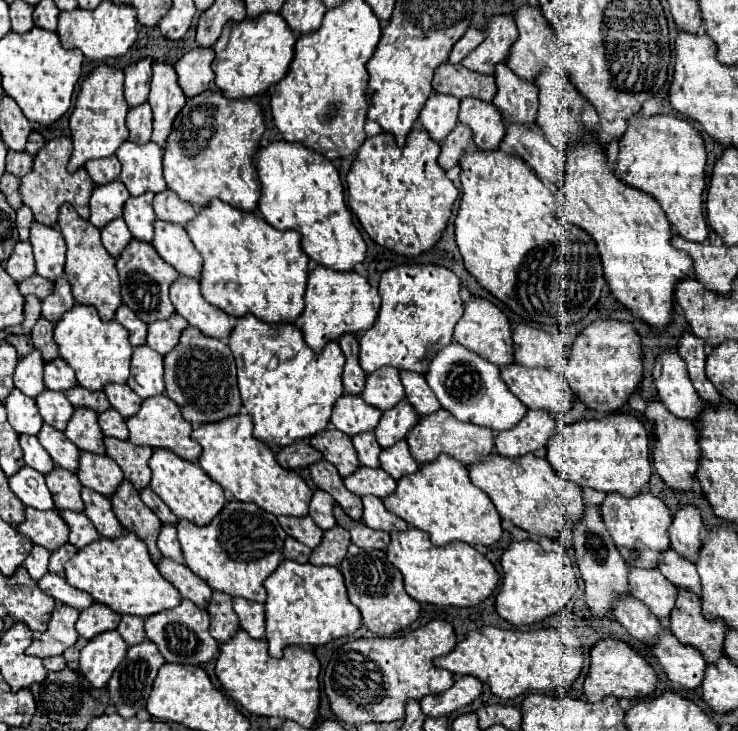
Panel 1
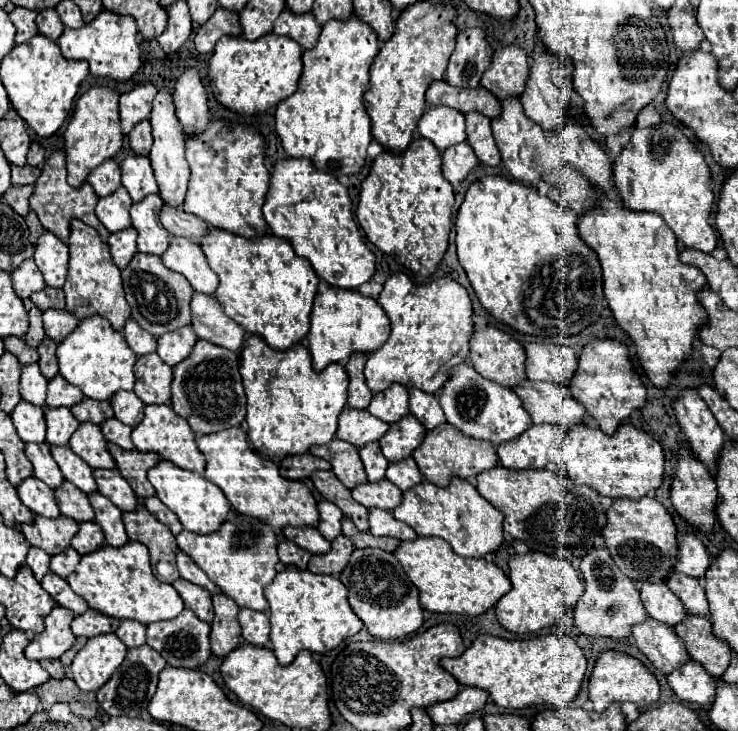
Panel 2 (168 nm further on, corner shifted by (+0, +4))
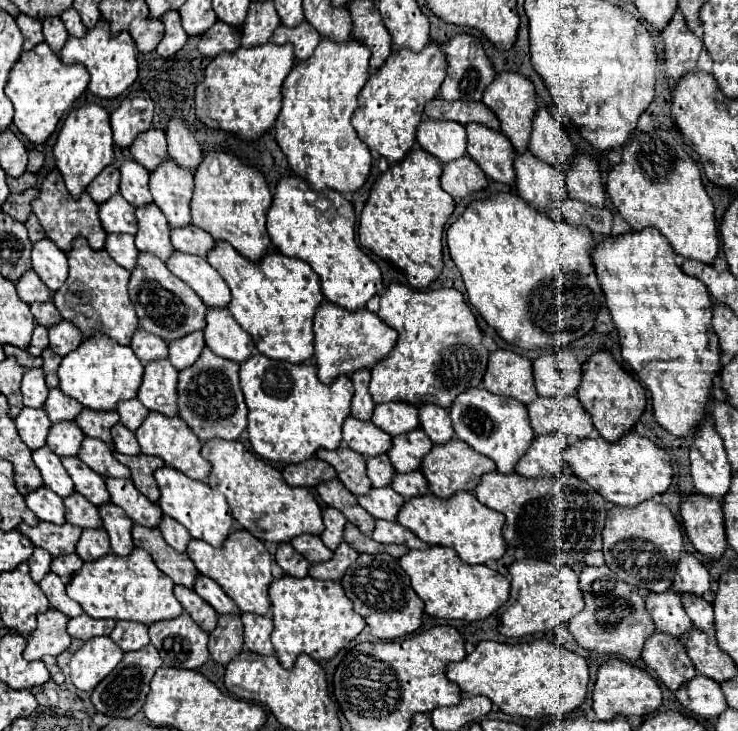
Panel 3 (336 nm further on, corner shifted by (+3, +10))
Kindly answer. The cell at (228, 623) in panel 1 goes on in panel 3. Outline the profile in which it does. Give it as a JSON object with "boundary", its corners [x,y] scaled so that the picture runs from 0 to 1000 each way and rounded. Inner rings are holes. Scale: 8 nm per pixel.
{"boundary":[[[321,841],[297,844],[291,863],[283,866],[283,893],[297,910],[308,910],[329,891],[329,855]]]}

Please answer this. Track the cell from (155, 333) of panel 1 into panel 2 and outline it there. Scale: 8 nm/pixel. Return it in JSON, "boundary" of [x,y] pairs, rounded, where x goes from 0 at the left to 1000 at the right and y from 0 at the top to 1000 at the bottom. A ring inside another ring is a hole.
{"boundary":[[[257,445],[244,447],[241,453],[230,453],[230,456],[214,461],[211,483],[217,486],[217,491],[222,497],[236,502],[238,497],[244,497],[244,491],[255,488],[257,477],[260,477],[260,469],[266,469],[266,464],[268,461],[266,461],[266,456],[260,453]]]}

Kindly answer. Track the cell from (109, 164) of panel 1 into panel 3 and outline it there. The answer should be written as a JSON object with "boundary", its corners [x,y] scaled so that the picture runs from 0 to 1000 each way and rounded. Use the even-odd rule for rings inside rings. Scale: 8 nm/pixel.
{"boundary":[[[148,226],[140,231],[140,237],[134,237],[126,250],[118,256],[118,264],[123,267],[123,272],[129,278],[142,278],[145,272],[150,272],[156,264],[161,264],[161,231]]]}

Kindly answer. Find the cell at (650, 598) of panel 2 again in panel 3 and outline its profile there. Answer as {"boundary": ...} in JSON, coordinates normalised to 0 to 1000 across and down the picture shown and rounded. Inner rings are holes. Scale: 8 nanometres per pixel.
{"boundary":[[[912,808],[890,811],[890,814],[882,811],[874,822],[877,822],[879,841],[893,866],[920,874],[923,869],[928,869],[931,863],[939,860],[939,852],[934,847],[934,841],[928,839],[928,833],[923,828],[923,817],[917,817],[917,811],[912,811]]]}

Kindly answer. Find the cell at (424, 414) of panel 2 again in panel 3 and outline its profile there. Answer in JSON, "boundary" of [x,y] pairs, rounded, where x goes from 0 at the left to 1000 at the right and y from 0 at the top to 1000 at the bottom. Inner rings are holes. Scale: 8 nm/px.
{"boundary":[[[576,554],[576,560],[568,560],[568,570],[570,570],[570,587],[587,603],[587,609],[600,609],[617,598],[611,570],[603,560]]]}

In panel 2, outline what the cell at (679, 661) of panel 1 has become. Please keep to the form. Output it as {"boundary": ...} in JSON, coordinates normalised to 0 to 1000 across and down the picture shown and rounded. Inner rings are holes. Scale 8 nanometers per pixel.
{"boundary":[[[935,902],[932,907],[916,912],[905,926],[905,937],[911,945],[924,956],[935,962],[946,962],[951,967],[962,967],[970,940],[967,940],[967,926],[959,923],[951,907],[943,907]]]}

